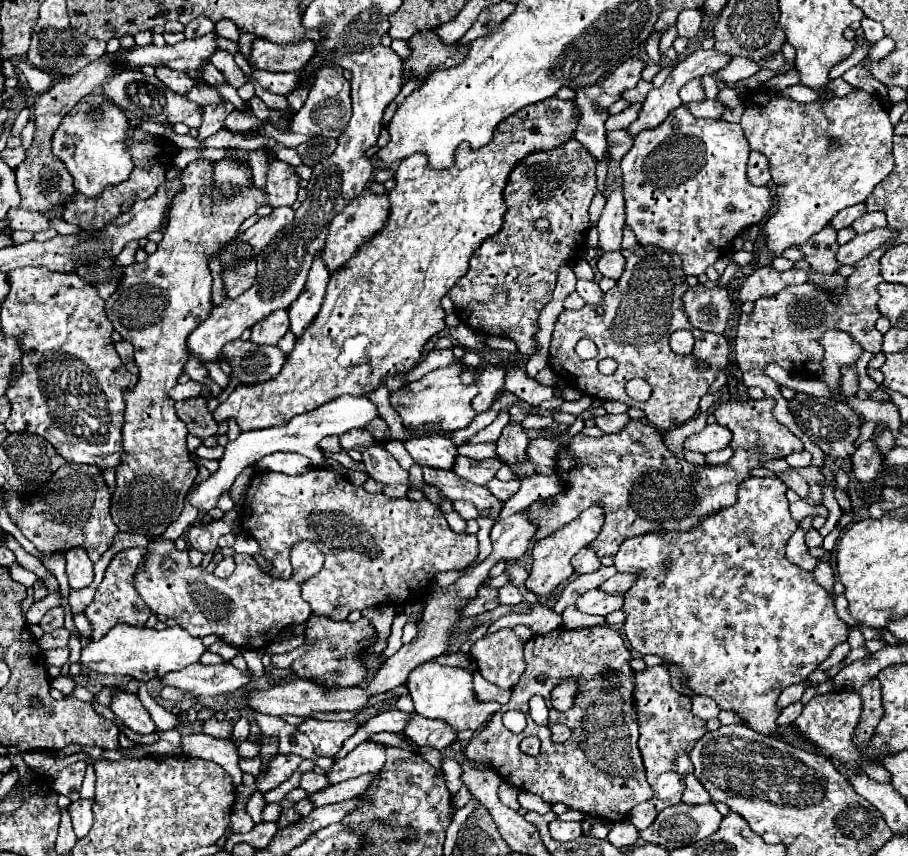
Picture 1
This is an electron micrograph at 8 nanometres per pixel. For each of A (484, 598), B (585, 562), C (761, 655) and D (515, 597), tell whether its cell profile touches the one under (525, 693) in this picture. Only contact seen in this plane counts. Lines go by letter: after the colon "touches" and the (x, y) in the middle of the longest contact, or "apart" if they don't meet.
A: apart
B: apart
C: touches (625, 639)
D: apart

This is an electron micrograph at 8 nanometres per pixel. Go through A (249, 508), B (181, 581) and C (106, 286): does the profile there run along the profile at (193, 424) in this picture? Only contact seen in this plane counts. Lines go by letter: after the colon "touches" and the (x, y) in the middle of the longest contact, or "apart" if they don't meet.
A: apart
B: apart
C: touches (180, 419)

